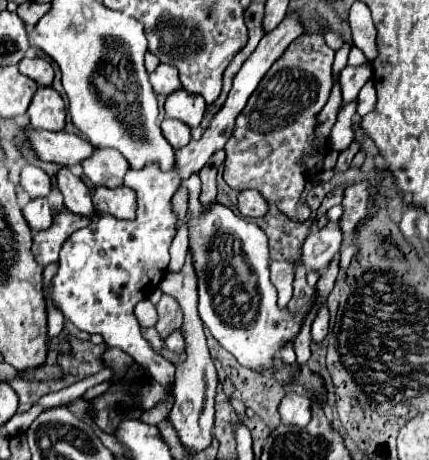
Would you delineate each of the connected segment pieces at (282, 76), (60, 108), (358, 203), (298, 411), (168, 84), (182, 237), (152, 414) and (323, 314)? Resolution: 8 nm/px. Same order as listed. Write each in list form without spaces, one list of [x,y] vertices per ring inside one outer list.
[[[302,34],[298,36],[286,52],[272,64],[266,76],[260,80],[256,92],[248,100],[246,108],[240,112],[236,120],[236,128],[230,140],[224,146],[226,162],[224,162],[224,180],[234,190],[258,190],[266,200],[276,202],[276,206],[294,220],[308,220],[310,208],[300,202],[300,194],[304,190],[306,172],[298,166],[298,160],[304,152],[312,152],[312,126],[316,124],[316,112],[326,104],[332,90],[332,62],[334,50],[324,42],[320,34]]]
[[[40,86],[30,102],[28,116],[34,130],[62,130],[66,124],[66,106],[62,96],[50,86]]]
[[[358,182],[352,184],[344,190],[344,200],[342,200],[342,218],[338,222],[340,230],[352,232],[354,226],[366,216],[366,200],[368,200],[368,184],[366,182]]]
[[[288,390],[278,406],[282,424],[306,426],[310,422],[310,400],[298,390]]]
[[[160,64],[152,74],[150,74],[150,84],[154,88],[156,94],[162,94],[162,96],[168,96],[172,94],[174,90],[182,88],[180,86],[180,80],[178,80],[178,72],[176,68],[168,66],[168,64]]]
[[[184,220],[182,228],[176,232],[176,238],[174,238],[172,246],[170,246],[170,264],[168,264],[168,272],[180,272],[180,268],[184,266],[186,250],[188,250],[188,232],[186,232],[186,220]]]
[[[170,396],[168,400],[156,404],[152,410],[146,410],[146,412],[140,416],[140,420],[146,422],[146,424],[160,424],[164,418],[168,418],[168,414],[170,414],[170,410],[172,410],[172,404],[174,404],[174,396]]]
[[[322,306],[318,316],[312,322],[312,340],[320,344],[326,338],[326,334],[328,334],[328,308]]]

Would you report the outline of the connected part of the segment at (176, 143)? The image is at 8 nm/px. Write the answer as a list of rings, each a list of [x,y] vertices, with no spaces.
[[[162,120],[162,134],[172,144],[174,150],[186,146],[190,142],[190,126],[184,126],[180,120]]]

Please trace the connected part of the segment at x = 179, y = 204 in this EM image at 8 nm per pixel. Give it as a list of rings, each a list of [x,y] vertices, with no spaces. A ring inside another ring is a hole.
[[[179,188],[171,200],[173,210],[178,218],[178,221],[176,223],[177,229],[180,227],[183,219],[186,216],[188,209],[187,201],[188,201],[188,191],[186,190],[186,188]]]

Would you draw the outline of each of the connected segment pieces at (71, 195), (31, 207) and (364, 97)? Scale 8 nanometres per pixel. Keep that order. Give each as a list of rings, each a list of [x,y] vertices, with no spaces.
[[[68,166],[58,170],[56,186],[58,186],[58,190],[64,196],[64,206],[70,212],[82,214],[82,216],[94,216],[96,214],[94,206],[92,206],[92,198],[90,198],[88,186],[82,182],[82,178],[74,176]]]
[[[36,198],[36,200],[30,200],[24,208],[22,208],[22,214],[30,226],[32,232],[38,232],[38,230],[44,230],[52,224],[52,208],[48,204],[46,198]]]
[[[368,80],[366,84],[364,84],[364,88],[360,90],[360,94],[358,94],[358,114],[360,116],[364,116],[364,114],[368,114],[372,108],[374,108],[374,102],[376,102],[376,90],[374,90],[374,82],[372,80]]]

